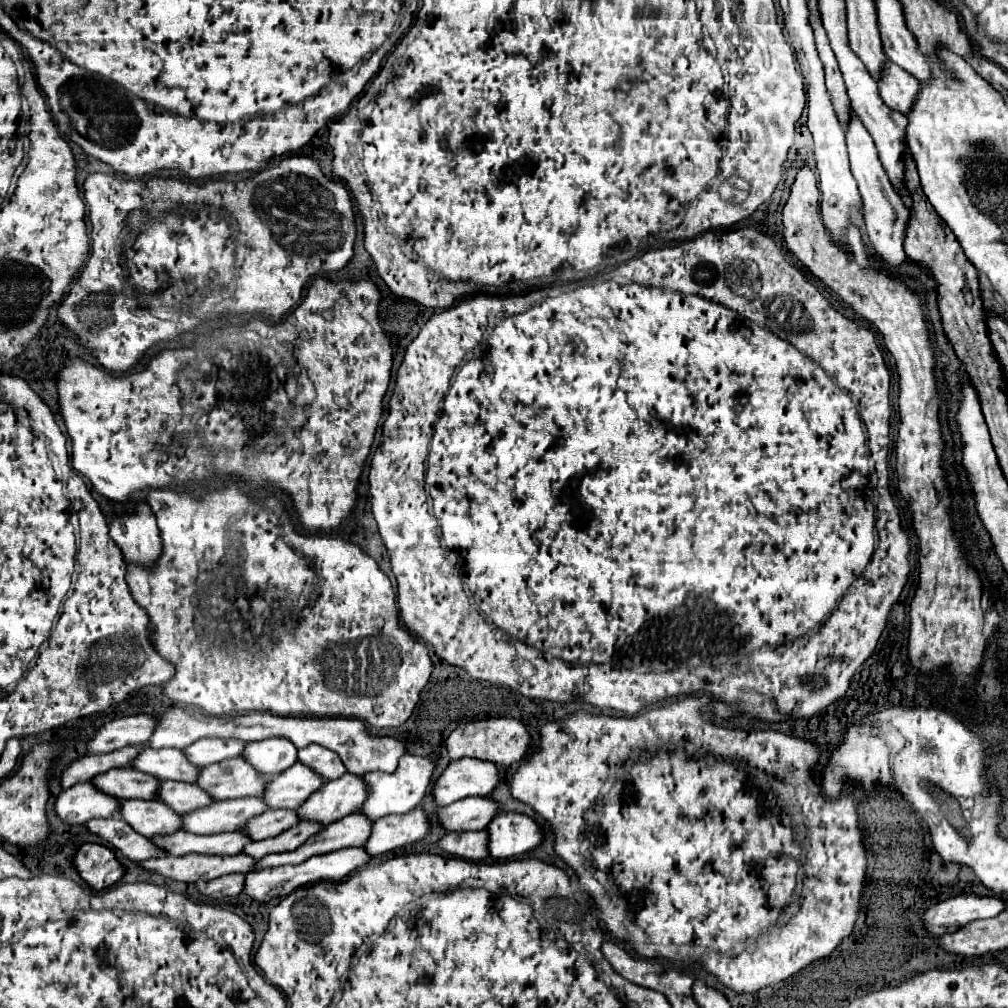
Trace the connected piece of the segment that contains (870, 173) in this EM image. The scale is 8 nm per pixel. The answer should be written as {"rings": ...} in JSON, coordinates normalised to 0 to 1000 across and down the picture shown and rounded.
{"rings":[[[843,109],[843,121],[839,125],[839,145],[841,145],[841,155],[843,155],[843,169],[851,181],[851,190],[855,196],[855,214],[857,214],[857,224],[859,224],[861,236],[863,236],[867,248],[883,264],[891,264],[899,258],[897,230],[899,230],[899,220],[901,220],[901,206],[895,202],[895,196],[887,190],[883,177],[879,175],[875,161],[871,159],[867,139],[863,139],[863,133],[859,131],[857,123],[851,119],[847,109]]]}

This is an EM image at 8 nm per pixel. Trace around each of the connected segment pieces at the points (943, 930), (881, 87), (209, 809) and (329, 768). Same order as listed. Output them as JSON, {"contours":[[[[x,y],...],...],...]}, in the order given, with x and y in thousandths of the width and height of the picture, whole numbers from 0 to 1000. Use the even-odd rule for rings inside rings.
{"contours":[[[[952,887],[940,891],[925,901],[921,901],[915,909],[919,923],[927,929],[948,925],[960,915],[986,911],[998,901],[992,889],[968,889],[968,887]]],[[[881,60],[875,79],[871,79],[871,91],[873,97],[879,101],[879,105],[899,113],[907,103],[911,89],[913,89],[913,81],[907,75],[903,75],[899,69],[891,67]]],[[[236,792],[236,794],[220,794],[210,796],[204,802],[196,802],[192,806],[181,808],[181,823],[192,827],[218,827],[232,825],[242,819],[244,813],[256,810],[264,804],[260,792]]],[[[308,738],[300,744],[296,744],[296,756],[310,762],[323,776],[333,774],[339,768],[343,768],[343,762],[341,762],[339,754],[331,746],[319,742],[315,738]]]]}

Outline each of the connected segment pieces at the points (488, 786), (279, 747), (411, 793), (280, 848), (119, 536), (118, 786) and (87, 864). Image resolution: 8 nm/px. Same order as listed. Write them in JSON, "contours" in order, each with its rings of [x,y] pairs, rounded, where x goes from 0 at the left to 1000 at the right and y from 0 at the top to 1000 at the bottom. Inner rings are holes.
{"contours":[[[[458,752],[435,770],[429,780],[433,800],[444,800],[464,790],[482,790],[494,778],[494,762],[486,756]]],[[[266,732],[252,738],[244,738],[240,750],[258,768],[270,772],[294,756],[294,742],[282,732]]],[[[401,748],[399,754],[395,756],[393,766],[383,768],[383,766],[363,766],[359,768],[359,772],[363,774],[363,782],[365,782],[365,790],[363,790],[363,798],[359,798],[359,802],[355,804],[355,808],[361,808],[367,815],[371,815],[373,812],[385,810],[385,808],[403,808],[407,804],[411,804],[421,788],[427,782],[427,770],[431,766],[431,756],[419,750],[409,750],[409,748]]],[[[298,815],[298,817],[292,817],[290,821],[286,821],[284,825],[280,825],[278,829],[244,837],[244,841],[240,843],[240,847],[252,849],[252,853],[258,853],[258,851],[262,851],[264,847],[288,845],[288,843],[294,843],[296,839],[300,839],[300,837],[302,837],[308,829],[312,829],[312,825],[315,825],[317,821],[321,821],[321,819],[317,819],[317,817],[308,817],[308,815]]],[[[139,498],[127,510],[111,514],[107,524],[109,534],[121,546],[123,556],[149,562],[159,552],[161,536],[157,530],[155,512],[145,498]]],[[[117,762],[109,764],[105,768],[97,768],[91,778],[101,784],[103,788],[109,788],[117,794],[129,794],[129,792],[141,792],[151,794],[157,786],[157,774],[153,770],[145,770],[141,766],[135,766],[131,762]]],[[[81,837],[75,843],[71,857],[91,883],[109,881],[123,867],[123,859],[115,853],[113,845],[99,837]]]]}

